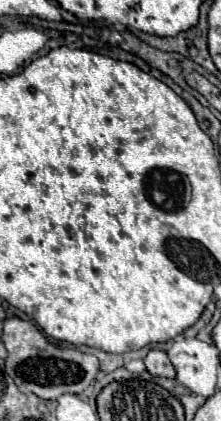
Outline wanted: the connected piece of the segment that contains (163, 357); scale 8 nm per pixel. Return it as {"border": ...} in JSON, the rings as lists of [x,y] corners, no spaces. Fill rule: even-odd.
{"border":[[[152,348],[148,352],[148,356],[144,358],[144,362],[146,362],[146,370],[152,376],[166,376],[166,378],[174,378],[176,376],[176,370],[174,370],[172,362],[168,362],[168,354],[164,350]]]}

